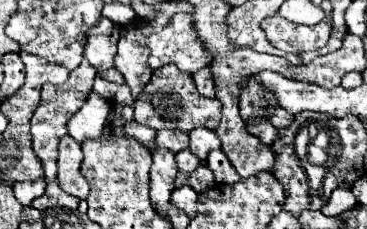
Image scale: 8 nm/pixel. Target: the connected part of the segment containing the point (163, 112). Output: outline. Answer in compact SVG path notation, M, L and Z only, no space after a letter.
M164 66L164 68L154 70L144 92L134 102L136 122L150 126L154 130L176 128L176 130L190 132L192 128L198 128L198 126L204 126L204 128L214 126L214 130L216 130L218 122L220 122L220 110L222 110L222 104L200 96L198 90L194 88L192 76L188 72L178 70L176 66Z

